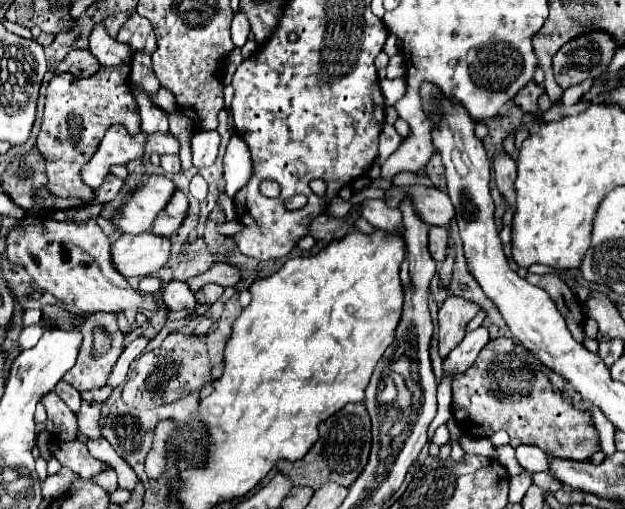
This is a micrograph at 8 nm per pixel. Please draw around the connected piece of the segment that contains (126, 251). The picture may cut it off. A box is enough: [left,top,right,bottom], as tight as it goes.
[110,232,170,276]

